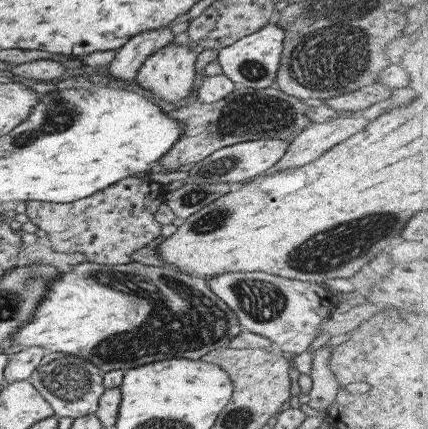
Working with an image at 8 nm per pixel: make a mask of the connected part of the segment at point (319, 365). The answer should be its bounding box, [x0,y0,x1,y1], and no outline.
[307,346,337,411]

